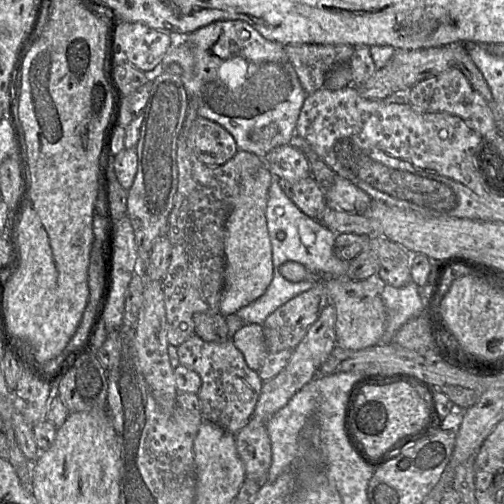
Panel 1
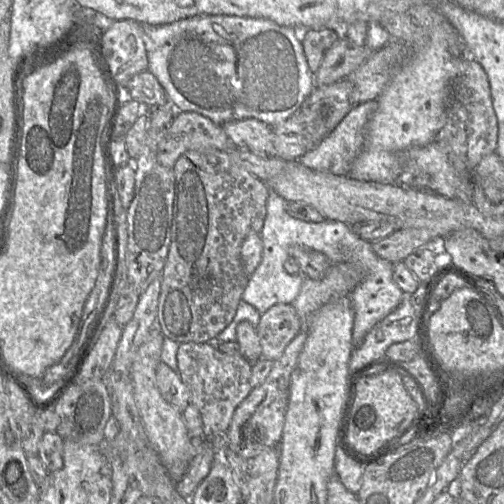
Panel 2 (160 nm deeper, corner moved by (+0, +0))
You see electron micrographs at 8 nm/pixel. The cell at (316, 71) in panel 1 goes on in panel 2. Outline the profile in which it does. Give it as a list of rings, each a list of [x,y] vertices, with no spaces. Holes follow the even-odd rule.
[[[309,29],[300,35],[304,54],[311,72],[315,73],[325,52],[336,43],[340,37],[331,29]]]

